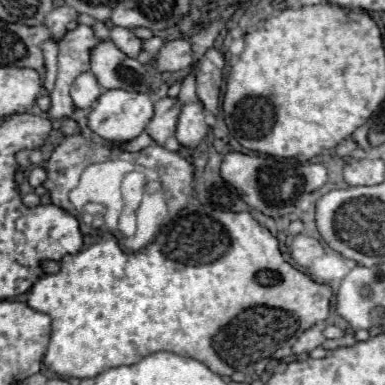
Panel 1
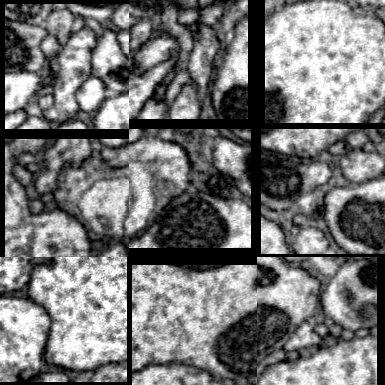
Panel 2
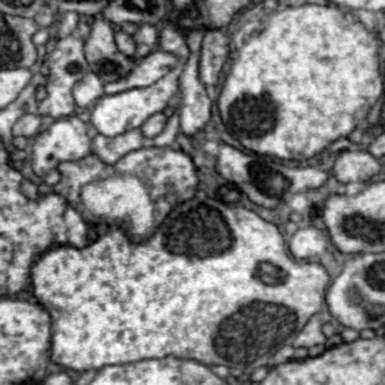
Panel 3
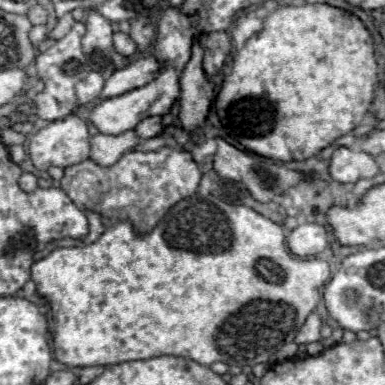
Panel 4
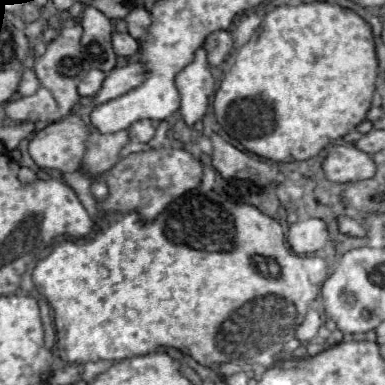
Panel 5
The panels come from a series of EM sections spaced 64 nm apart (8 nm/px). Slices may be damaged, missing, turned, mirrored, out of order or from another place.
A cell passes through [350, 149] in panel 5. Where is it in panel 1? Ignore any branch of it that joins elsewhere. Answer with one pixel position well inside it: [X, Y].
[368, 172]

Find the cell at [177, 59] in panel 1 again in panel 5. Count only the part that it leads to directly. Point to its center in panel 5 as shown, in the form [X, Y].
[121, 80]

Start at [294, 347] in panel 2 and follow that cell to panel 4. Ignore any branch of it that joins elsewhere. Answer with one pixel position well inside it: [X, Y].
[309, 334]

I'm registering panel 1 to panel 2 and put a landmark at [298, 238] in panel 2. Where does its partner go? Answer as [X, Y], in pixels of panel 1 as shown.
[294, 241]

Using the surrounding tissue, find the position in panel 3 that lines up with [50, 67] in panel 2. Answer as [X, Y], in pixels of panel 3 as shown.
[46, 64]

